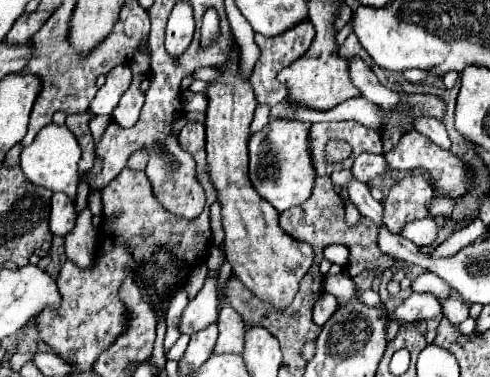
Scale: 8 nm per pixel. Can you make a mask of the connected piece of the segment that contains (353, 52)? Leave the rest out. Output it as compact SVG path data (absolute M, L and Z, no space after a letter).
M351 33L346 38L344 44L339 47L338 54L340 57L345 57L345 58L349 58L351 56L359 56L371 68L375 64L373 59L369 56L369 54L360 45L360 43L354 33Z

